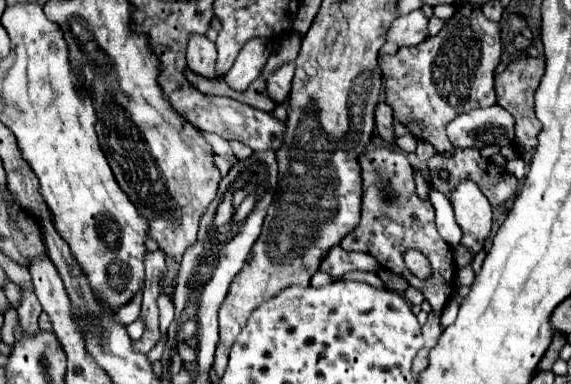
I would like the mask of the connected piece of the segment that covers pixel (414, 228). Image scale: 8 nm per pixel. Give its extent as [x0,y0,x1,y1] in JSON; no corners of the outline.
[341,148,455,312]

